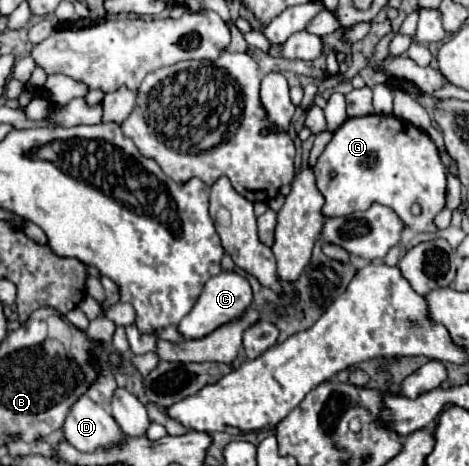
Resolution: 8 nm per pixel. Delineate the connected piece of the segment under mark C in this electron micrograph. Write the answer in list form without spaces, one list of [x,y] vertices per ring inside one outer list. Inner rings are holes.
[[[222,272],[222,274],[218,274],[218,276],[214,276],[214,278],[210,278],[206,282],[206,288],[202,290],[198,302],[186,314],[186,318],[182,318],[178,330],[180,330],[180,334],[184,338],[204,338],[210,332],[214,332],[216,328],[242,318],[242,314],[248,310],[250,304],[252,304],[252,288],[250,288],[250,282],[242,274]]]

